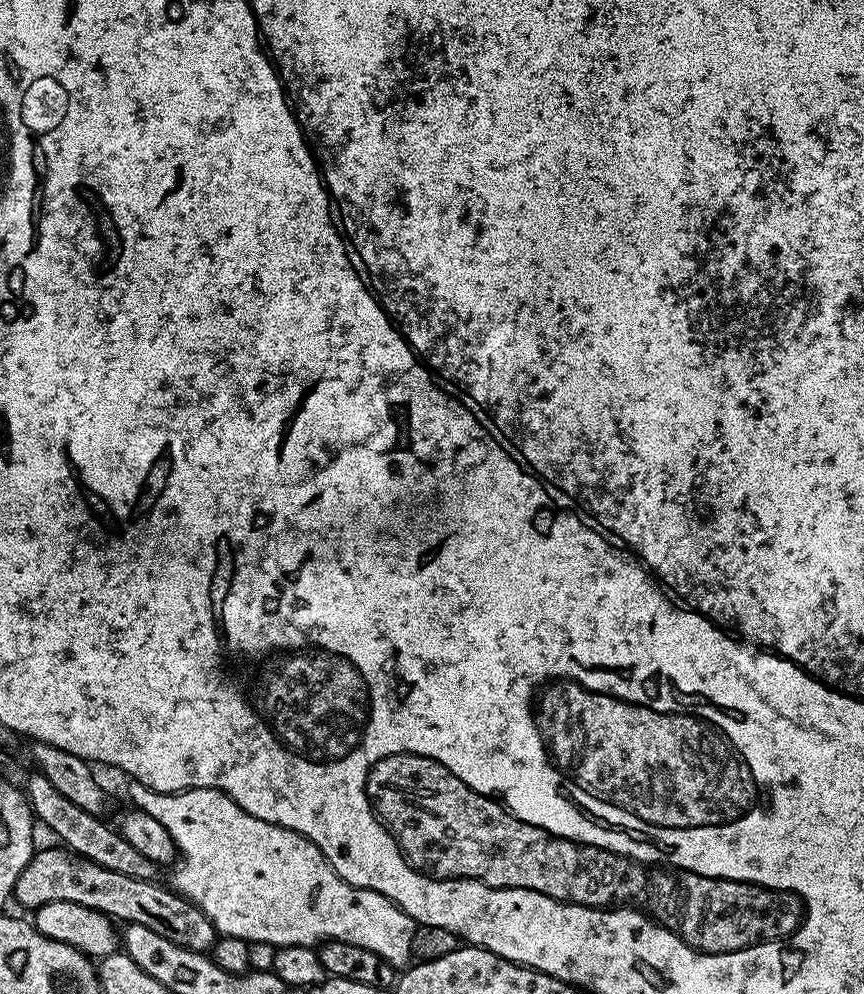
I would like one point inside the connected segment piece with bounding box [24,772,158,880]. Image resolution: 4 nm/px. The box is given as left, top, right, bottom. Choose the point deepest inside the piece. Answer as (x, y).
(89, 836)

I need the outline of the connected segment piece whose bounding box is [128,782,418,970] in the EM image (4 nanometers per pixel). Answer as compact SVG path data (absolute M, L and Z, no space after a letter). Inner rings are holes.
M132 782L129 785L128 796L132 799L131 803L146 814L150 814L150 818L158 818L158 822L162 822L162 826L166 826L170 838L174 838L180 859L179 864L181 863L180 869L176 872L175 891L184 899L197 904L206 914L206 918L210 918L210 922L215 926L220 936L242 938L252 946L272 944L273 949L302 946L303 944L316 946L325 940L350 942L354 946L362 946L362 950L374 950L374 954L378 954L378 958L385 960L391 968L404 970L409 967L410 961L413 959L412 943L414 942L414 934L418 927L416 921L412 920L410 914L406 914L394 901L386 898L380 892L375 892L369 888L359 888L343 880L330 866L330 862L324 857L322 850L318 850L318 846L314 846L314 842L310 842L302 834L277 824L262 822L262 818L254 818L254 814L246 814L246 810L242 810L242 806L238 806L238 802L234 802L226 793L219 792L217 788L187 788L184 792L156 792L147 784Z

